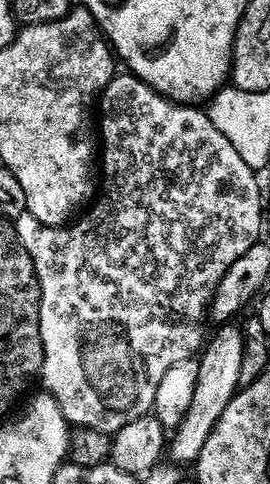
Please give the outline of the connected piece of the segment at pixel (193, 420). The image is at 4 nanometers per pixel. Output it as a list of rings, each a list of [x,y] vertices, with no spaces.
[[[225,322],[220,325],[217,333],[206,339],[200,353],[197,365],[199,378],[195,380],[195,394],[191,394],[191,406],[187,406],[187,414],[183,414],[183,422],[172,429],[171,439],[167,444],[167,456],[178,466],[192,465],[199,458],[199,450],[203,450],[203,442],[207,442],[207,434],[215,430],[215,422],[219,422],[219,414],[227,410],[227,402],[237,392],[239,374],[243,370],[243,350],[245,349],[245,334],[236,323]]]

